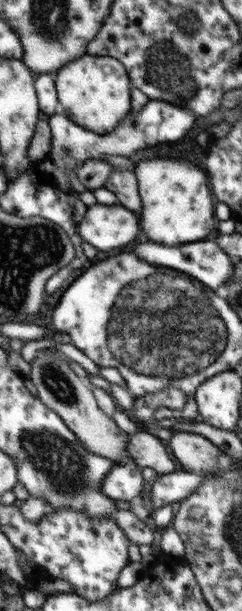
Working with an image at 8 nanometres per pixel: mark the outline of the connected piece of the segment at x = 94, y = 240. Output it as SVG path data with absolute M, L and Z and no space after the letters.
M96 203L88 207L77 232L83 242L107 252L133 242L139 234L139 220L123 206Z

